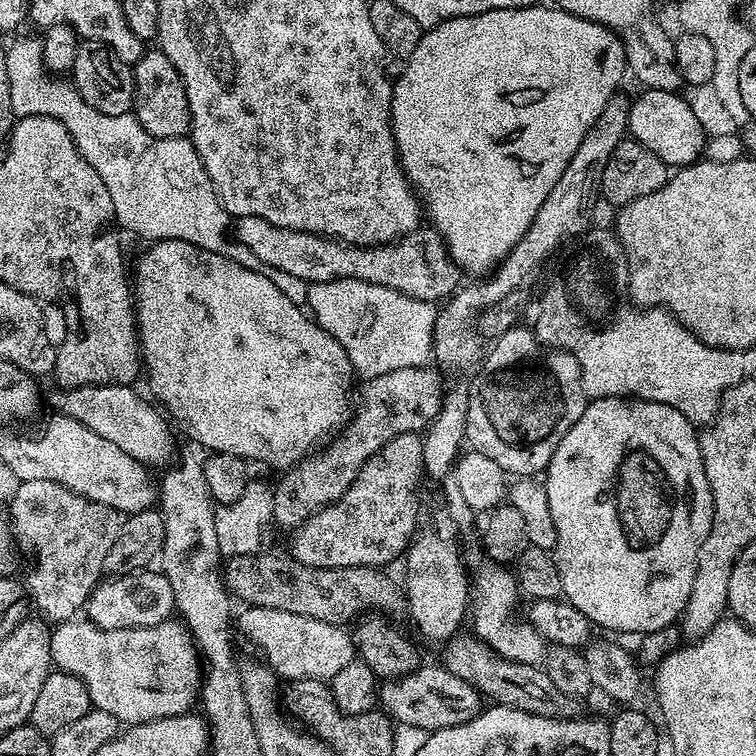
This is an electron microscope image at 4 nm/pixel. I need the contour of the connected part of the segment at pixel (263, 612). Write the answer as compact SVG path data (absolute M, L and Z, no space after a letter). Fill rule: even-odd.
M251 606L243 609L245 612L238 616L238 632L245 636L258 651L264 655L263 663L276 673L277 677L285 681L294 680L322 680L331 681L338 670L342 670L357 659L356 647L352 642L352 633L347 627L315 620L302 614L290 614L290 610L274 610L273 608L254 608Z

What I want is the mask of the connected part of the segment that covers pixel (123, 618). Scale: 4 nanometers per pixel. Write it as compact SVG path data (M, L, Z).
M141 570L115 578L101 579L86 605L87 619L102 630L126 630L158 626L173 615L176 599L170 582L159 571Z

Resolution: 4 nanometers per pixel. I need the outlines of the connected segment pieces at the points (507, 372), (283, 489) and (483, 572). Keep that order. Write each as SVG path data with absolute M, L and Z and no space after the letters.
M517 326L506 330L504 334L494 340L491 345L492 349L487 349L486 355L482 360L480 373L472 380L472 389L467 389L468 397L468 413L466 414L466 444L471 451L478 454L486 454L486 458L490 458L494 462L498 462L498 466L502 466L502 470L512 478L532 478L537 474L543 473L547 469L550 458L554 454L554 450L558 450L558 442L562 442L562 438L566 438L566 434L570 430L570 426L574 426L574 422L578 422L578 418L582 418L584 408L590 402L590 398L584 392L582 386L582 370L580 364L576 361L575 355L571 351L562 348L548 348L540 343L540 340L531 327Z
M425 366L391 370L390 373L382 374L381 377L369 379L364 384L365 388L361 392L359 389L358 403L355 405L342 434L337 435L319 454L313 454L307 460L301 460L296 467L287 469L281 475L284 477L277 484L274 484L272 488L274 498L273 521L277 525L280 523L282 527L288 528L287 530L299 528L315 512L321 512L322 509L329 508L332 504L335 504L338 498L342 498L342 494L346 494L346 490L350 490L354 478L358 478L362 466L366 466L368 459L378 450L382 450L382 446L386 446L386 442L390 442L390 438L394 438L403 432L423 433L431 424L432 419L438 414L442 403L439 375L441 376L441 373L435 367Z
M488 562L485 565L472 576L470 622L472 620L474 624L473 633L505 660L524 665L541 665L546 655L544 638L529 623L511 620L511 609L515 606L517 598L520 598L515 575L494 562Z

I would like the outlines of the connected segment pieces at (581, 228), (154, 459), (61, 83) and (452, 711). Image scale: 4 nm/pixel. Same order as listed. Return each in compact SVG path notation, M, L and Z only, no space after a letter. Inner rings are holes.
M617 94L610 102L606 102L606 110L598 114L598 122L594 122L594 126L590 126L590 130L586 130L586 134L582 136L582 146L574 150L574 156L570 158L570 166L566 166L566 170L562 170L562 174L556 177L554 190L546 194L546 202L542 202L541 209L534 216L534 222L530 222L530 230L522 234L518 246L514 246L514 250L506 254L504 261L494 269L494 274L473 279L476 280L473 284L465 283L463 287L453 292L447 303L437 311L432 356L445 373L446 371L464 372L471 364L481 363L482 340L474 327L474 321L480 313L494 306L495 303L501 302L502 298L511 291L525 287L529 283L527 280L564 243L567 245L575 241L589 227L590 221L584 217L584 211L591 206L592 199L597 199L602 182L602 170L606 170L606 162L610 162L610 154L614 154L614 150L618 150L620 143L629 135L629 107L629 97L626 98L623 94Z
M91 384L81 388L57 387L56 393L52 396L52 404L59 415L74 418L82 422L82 426L94 430L94 434L102 434L102 438L110 438L114 446L126 450L126 454L130 454L130 458L134 458L139 464L153 466L152 464L165 463L164 465L167 465L173 459L169 421L161 414L155 403L147 404L135 392L136 390L135 387L123 384Z
M16 40L7 45L6 54L6 78L10 78L10 106L13 117L21 116L49 116L60 120L66 130L74 138L76 148L98 170L98 178L106 182L106 190L110 190L110 202L114 202L117 225L125 233L133 232L141 236L147 242L158 240L185 240L199 248L205 248L211 252L224 252L231 260L238 261L247 268L259 269L260 260L245 244L232 242L227 248L228 240L224 235L230 232L230 217L228 211L220 204L216 197L214 186L210 182L198 154L188 138L162 138L156 140L136 120L135 115L111 116L94 110L94 106L86 106L86 102L73 88L71 83L64 78L53 78L46 74L44 59L42 58L42 46L40 40Z
M421 666L405 676L385 679L378 688L378 704L397 725L421 727L426 733L462 726L482 711L482 694L472 684L442 666Z

